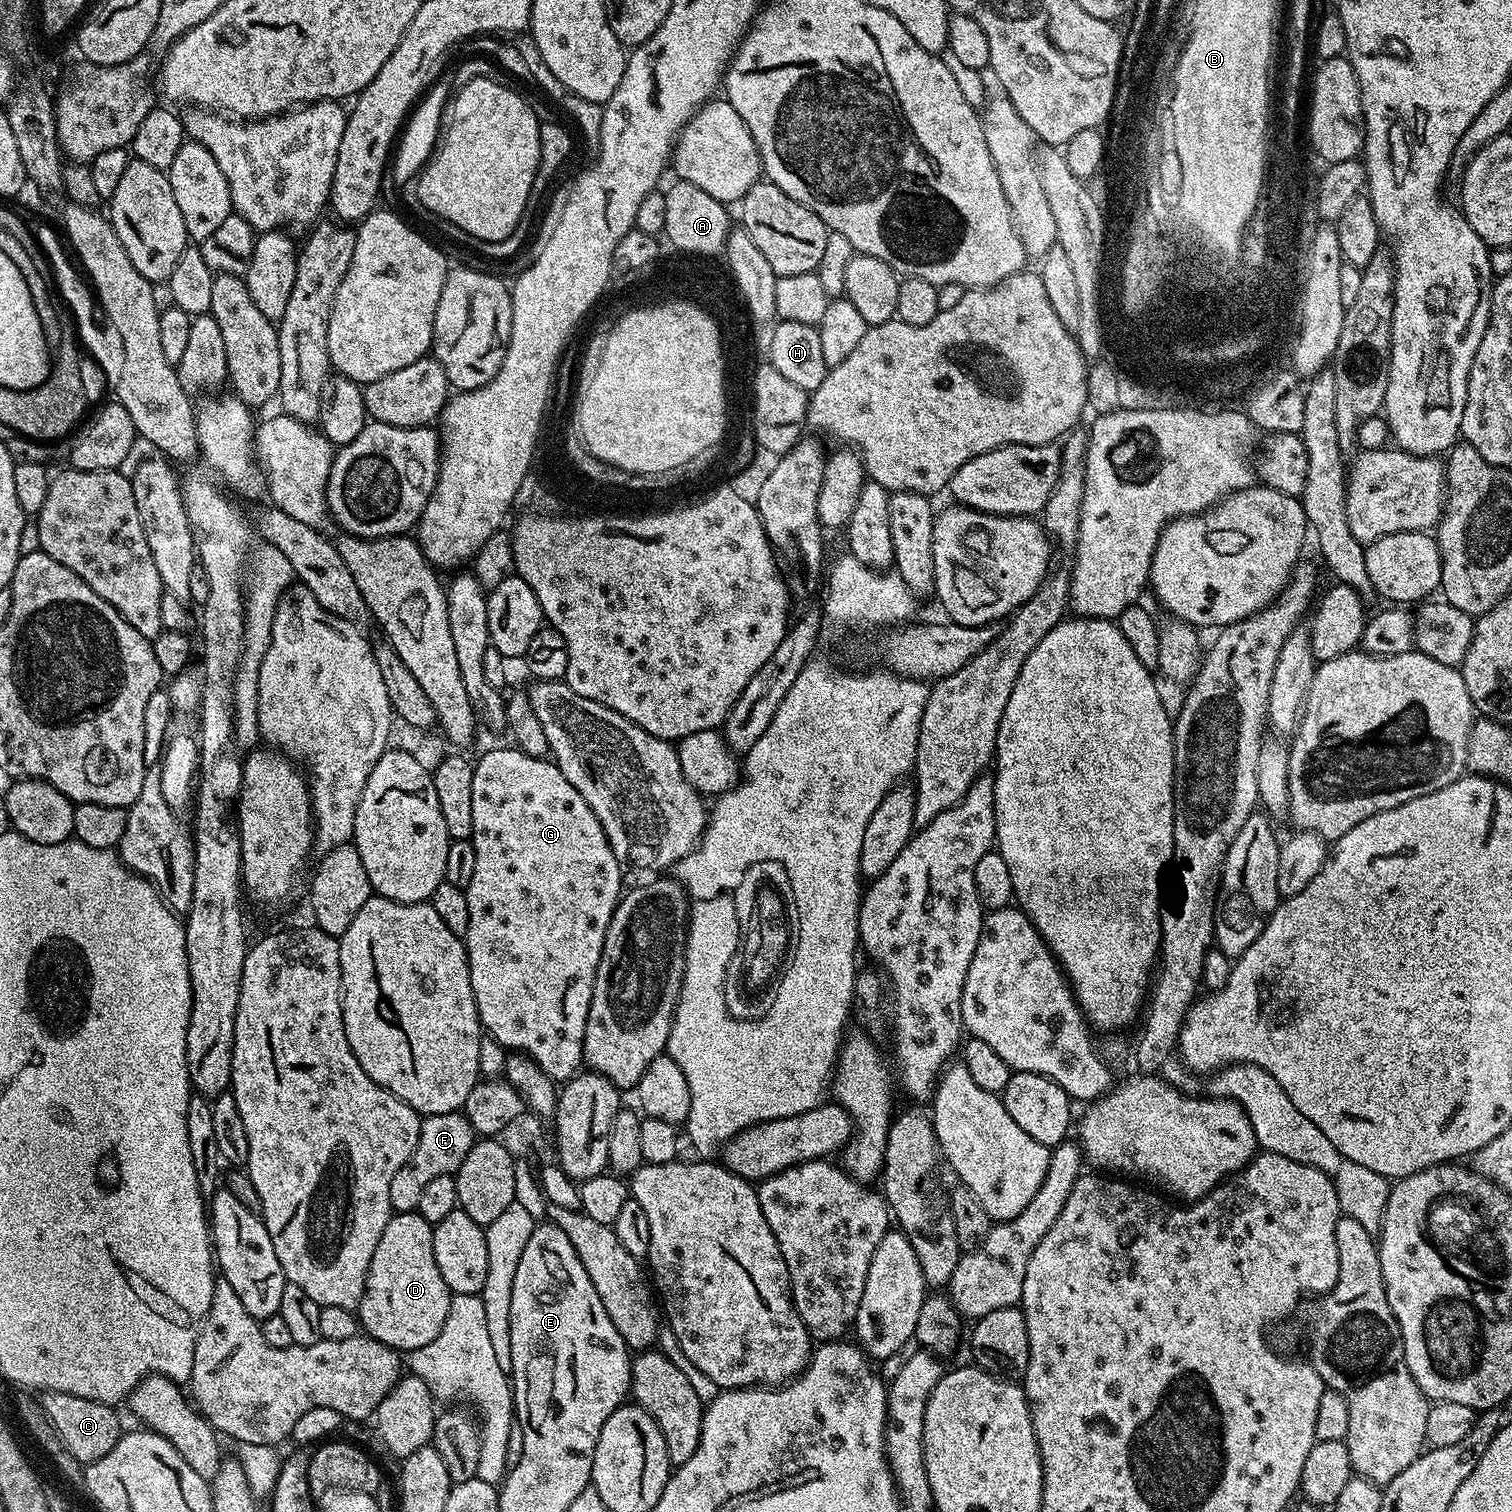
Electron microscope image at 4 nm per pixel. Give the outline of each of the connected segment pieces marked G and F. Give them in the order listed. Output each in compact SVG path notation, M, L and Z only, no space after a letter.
M515 746L492 748L479 761L475 761L474 774L474 826L472 827L472 845L474 846L474 878L470 886L464 889L466 906L470 906L470 926L466 937L468 965L470 966L470 986L474 990L474 1002L480 1015L480 1027L487 1035L493 1036L506 1050L525 1052L553 1082L567 1082L581 1071L584 1064L584 1035L586 1018L590 1014L590 998L594 994L594 982L602 958L608 927L620 903L620 868L622 862L614 854L594 810L570 786L566 774L551 759L536 760L530 754Z
M463 1111L423 1117L420 1121L418 1146L414 1146L414 1154L410 1154L406 1166L402 1166L390 1182L390 1202L393 1213L416 1211L418 1202L422 1199L422 1189L433 1178L455 1174L462 1166L466 1154L470 1154L477 1139L478 1135Z

